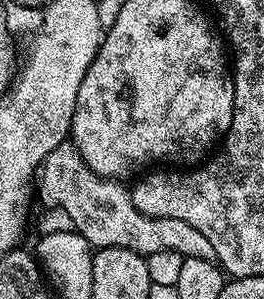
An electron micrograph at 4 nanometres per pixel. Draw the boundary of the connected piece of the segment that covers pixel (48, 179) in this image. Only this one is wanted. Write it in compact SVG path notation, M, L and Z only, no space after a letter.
M72 141L59 144L55 152L51 152L41 161L41 168L35 175L35 190L36 186L42 204L58 206L73 221L70 222L72 229L82 234L94 248L127 248L142 256L151 252L179 252L184 258L213 258L213 249L203 232L191 228L191 224L183 224L183 220L152 218L139 212L139 208L135 208L133 203L130 187L112 178L100 178L95 172L91 172L83 156L79 156L79 152L73 147Z

